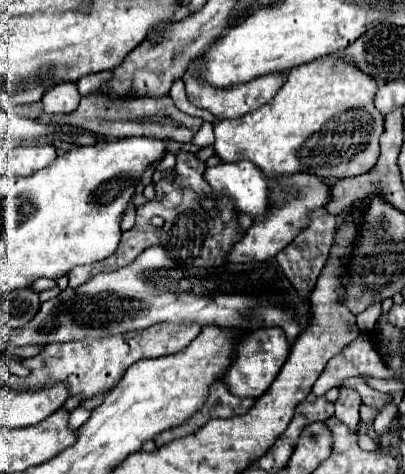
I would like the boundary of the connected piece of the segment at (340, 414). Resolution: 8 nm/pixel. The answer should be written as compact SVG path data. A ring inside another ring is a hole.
M341 388L339 390L339 400L335 402L335 418L343 422L351 432L357 430L359 422L359 406L361 406L361 396L351 390L351 388Z

